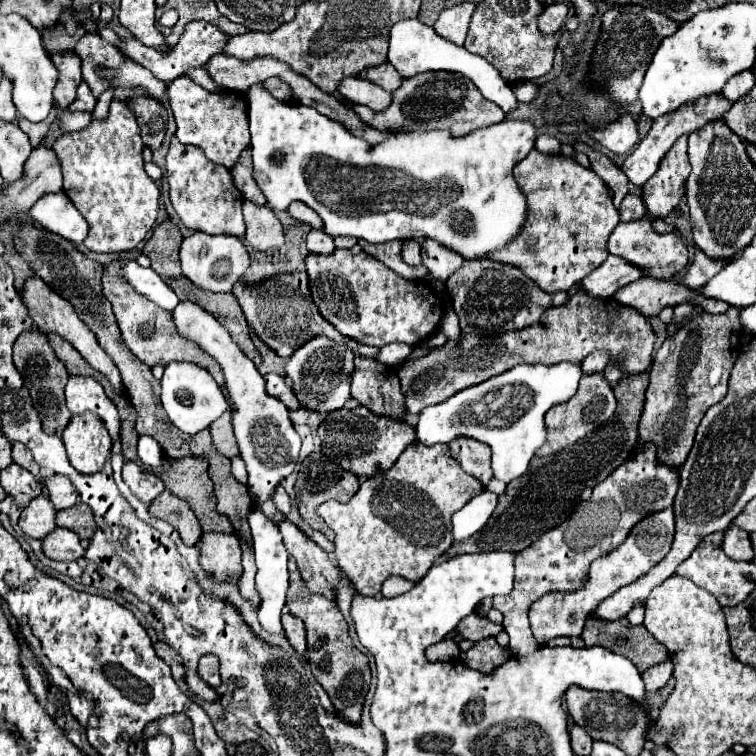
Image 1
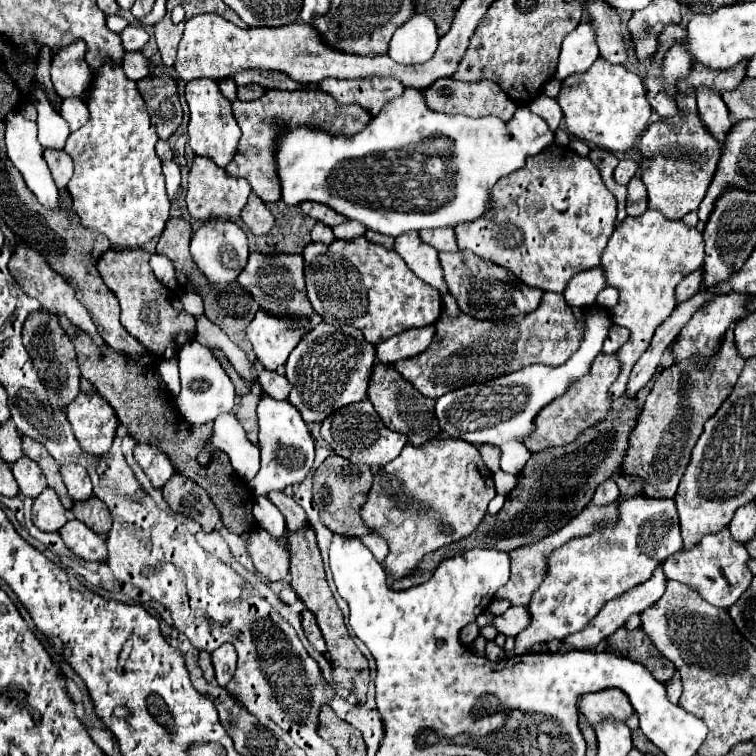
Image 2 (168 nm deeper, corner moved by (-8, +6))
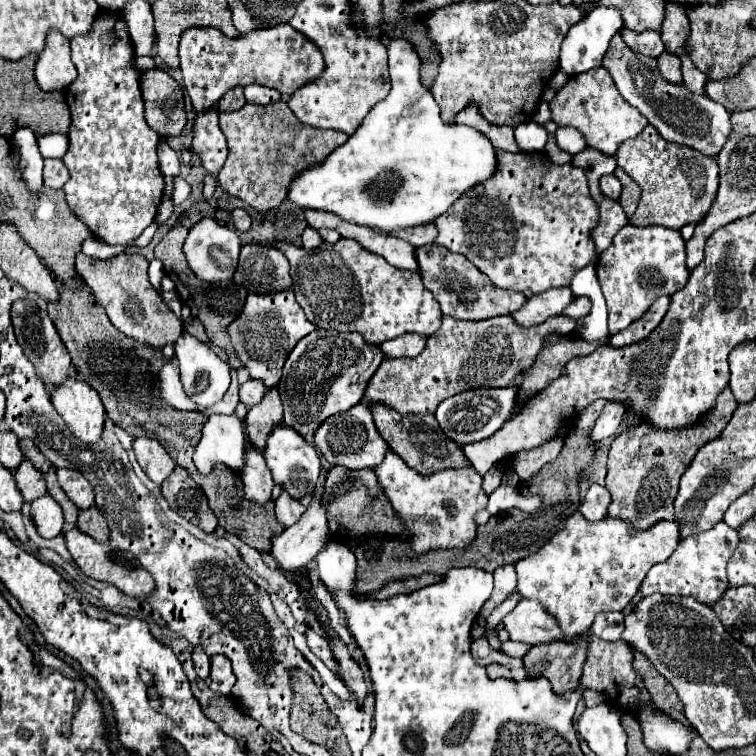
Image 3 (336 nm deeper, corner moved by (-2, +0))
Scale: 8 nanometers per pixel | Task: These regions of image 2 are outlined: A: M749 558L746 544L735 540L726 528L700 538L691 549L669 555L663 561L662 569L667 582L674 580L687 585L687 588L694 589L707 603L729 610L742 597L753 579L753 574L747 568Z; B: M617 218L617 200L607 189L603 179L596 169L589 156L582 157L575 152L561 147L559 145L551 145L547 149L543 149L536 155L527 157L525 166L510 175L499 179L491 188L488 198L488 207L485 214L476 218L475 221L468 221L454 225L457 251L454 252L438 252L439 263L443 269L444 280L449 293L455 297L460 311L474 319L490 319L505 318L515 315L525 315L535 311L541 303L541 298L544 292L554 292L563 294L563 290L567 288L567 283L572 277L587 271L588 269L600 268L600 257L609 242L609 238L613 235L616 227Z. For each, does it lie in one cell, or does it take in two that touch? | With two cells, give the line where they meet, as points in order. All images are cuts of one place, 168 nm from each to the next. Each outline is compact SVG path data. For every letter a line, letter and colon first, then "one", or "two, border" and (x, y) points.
A: one
B: two, border (458, 250), (471, 250), (478, 256), (506, 268), (523, 283), (537, 287), (543, 292)

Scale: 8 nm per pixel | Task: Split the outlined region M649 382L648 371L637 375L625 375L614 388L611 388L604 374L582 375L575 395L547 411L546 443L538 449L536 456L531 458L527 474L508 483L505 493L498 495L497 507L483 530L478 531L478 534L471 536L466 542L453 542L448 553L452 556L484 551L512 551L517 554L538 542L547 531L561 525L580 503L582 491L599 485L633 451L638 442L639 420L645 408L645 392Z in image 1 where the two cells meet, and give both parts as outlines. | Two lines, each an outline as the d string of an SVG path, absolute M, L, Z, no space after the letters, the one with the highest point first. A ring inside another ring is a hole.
M648 371L623 376L614 385L617 408L607 422L559 453L531 458L527 474L508 483L505 493L498 495L497 507L486 527L466 542L453 542L448 553L452 556L484 551L512 551L517 554L538 542L547 531L561 525L580 503L582 491L599 485L633 451L638 442L639 420L645 408L645 392L649 382Z
M604 374L582 375L578 388L568 401L551 407L545 415L547 424L546 443L536 452L536 456L545 457L559 453L567 446L571 446L585 436L596 430L597 426L607 422L607 419L615 413L617 408L617 398L613 388Z

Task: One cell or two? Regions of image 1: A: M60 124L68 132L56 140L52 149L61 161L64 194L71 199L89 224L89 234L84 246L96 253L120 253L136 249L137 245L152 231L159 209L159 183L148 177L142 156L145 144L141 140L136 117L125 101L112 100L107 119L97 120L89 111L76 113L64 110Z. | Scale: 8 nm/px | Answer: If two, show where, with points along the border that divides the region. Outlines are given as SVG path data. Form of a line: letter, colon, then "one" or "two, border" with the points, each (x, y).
A: two, border (94, 118), (84, 128), (68, 133)

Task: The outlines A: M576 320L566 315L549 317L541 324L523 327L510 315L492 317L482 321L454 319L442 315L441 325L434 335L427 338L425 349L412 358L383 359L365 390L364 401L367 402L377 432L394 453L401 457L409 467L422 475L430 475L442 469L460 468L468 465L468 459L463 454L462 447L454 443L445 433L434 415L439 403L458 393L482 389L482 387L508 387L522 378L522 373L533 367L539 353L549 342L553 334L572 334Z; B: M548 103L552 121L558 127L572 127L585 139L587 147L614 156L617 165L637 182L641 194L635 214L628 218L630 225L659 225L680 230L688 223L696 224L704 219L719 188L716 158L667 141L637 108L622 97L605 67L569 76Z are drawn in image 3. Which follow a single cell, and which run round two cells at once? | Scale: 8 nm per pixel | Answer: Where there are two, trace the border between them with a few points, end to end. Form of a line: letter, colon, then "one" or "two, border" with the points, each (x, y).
A: two, border (368, 404), (379, 401), (402, 413), (431, 412), (433, 414)
B: two, border (650, 124), (635, 136), (625, 140), (616, 149), (614, 155)

